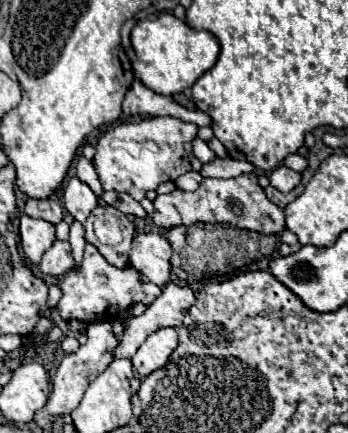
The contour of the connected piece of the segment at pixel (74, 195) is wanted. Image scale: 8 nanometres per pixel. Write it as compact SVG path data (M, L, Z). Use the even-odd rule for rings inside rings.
M72 178L64 192L64 208L74 216L74 220L84 222L88 214L98 206L98 196L90 190L88 184Z

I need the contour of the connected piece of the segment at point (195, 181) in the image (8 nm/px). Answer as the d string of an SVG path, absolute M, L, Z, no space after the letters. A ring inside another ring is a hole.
M186 172L176 180L176 186L182 190L194 190L202 182L202 176L198 172Z

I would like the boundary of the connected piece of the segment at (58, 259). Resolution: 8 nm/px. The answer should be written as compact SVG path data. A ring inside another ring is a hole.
M56 240L56 242L44 252L42 262L40 262L38 268L40 268L42 274L60 278L60 276L64 276L72 266L74 266L74 260L72 260L72 252L70 252L70 244Z

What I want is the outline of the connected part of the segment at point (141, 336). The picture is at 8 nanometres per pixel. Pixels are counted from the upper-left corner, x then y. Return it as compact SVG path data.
M168 282L162 294L148 306L142 316L132 316L124 324L124 334L120 342L114 346L114 358L132 358L142 342L160 328L174 326L178 328L184 320L188 308L196 302L194 292L190 288L176 286Z

